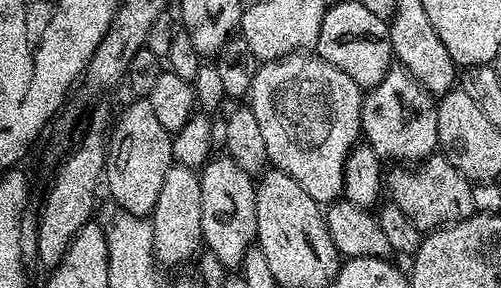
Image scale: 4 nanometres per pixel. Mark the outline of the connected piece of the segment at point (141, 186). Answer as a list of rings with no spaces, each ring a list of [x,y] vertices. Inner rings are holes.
[[[137,97],[125,107],[125,112],[117,119],[107,135],[107,154],[105,157],[104,186],[109,186],[108,198],[117,206],[149,217],[155,209],[159,189],[173,161],[173,135],[155,117],[148,98]]]

